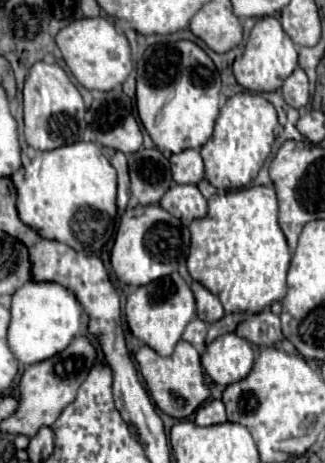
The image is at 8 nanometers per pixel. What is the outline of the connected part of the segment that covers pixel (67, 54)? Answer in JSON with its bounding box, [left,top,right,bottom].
[55,18,133,90]

